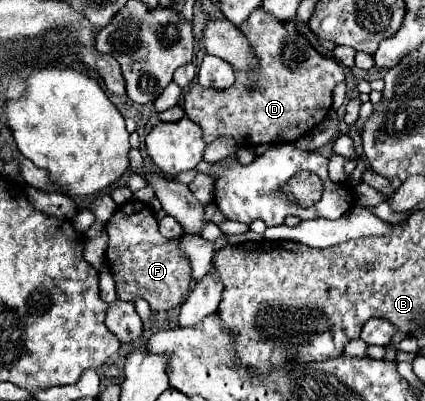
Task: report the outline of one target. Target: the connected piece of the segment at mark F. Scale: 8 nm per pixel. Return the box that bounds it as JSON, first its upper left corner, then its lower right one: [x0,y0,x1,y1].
[105,199,191,311]

